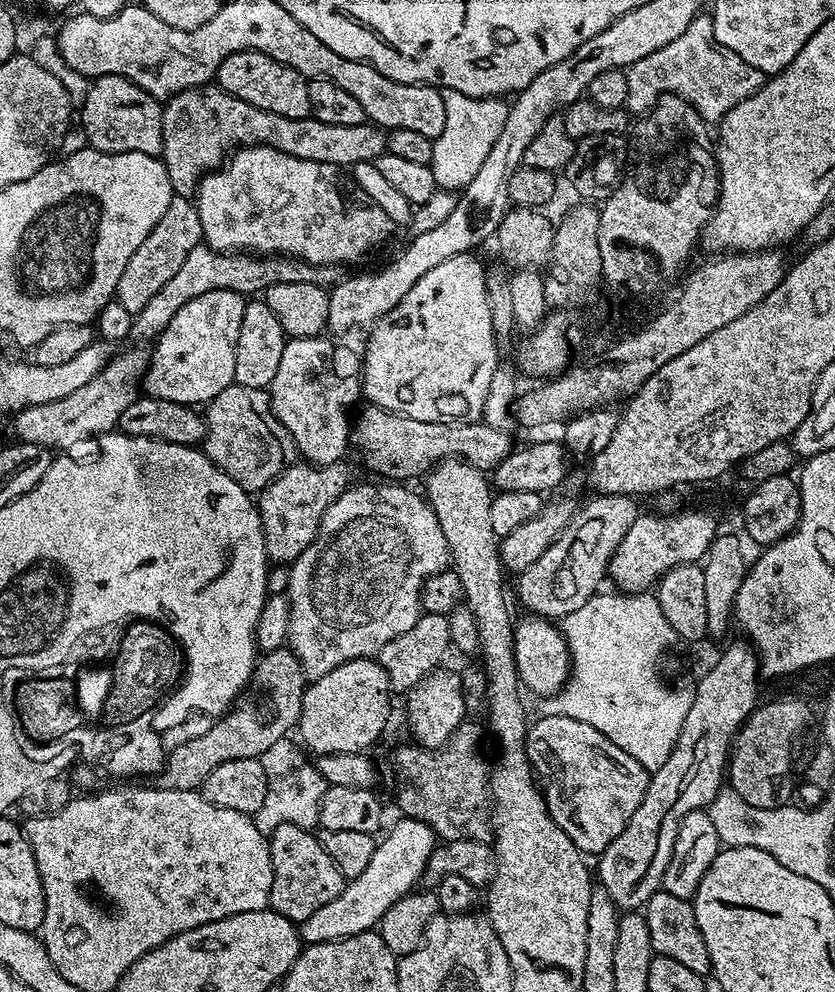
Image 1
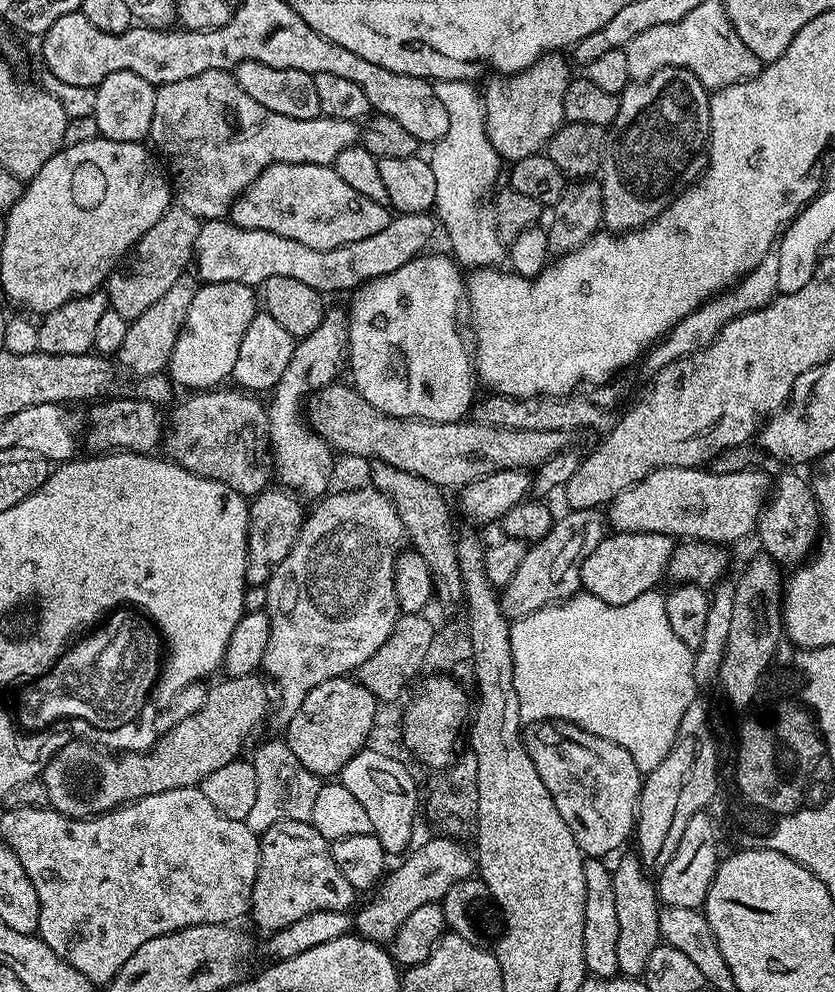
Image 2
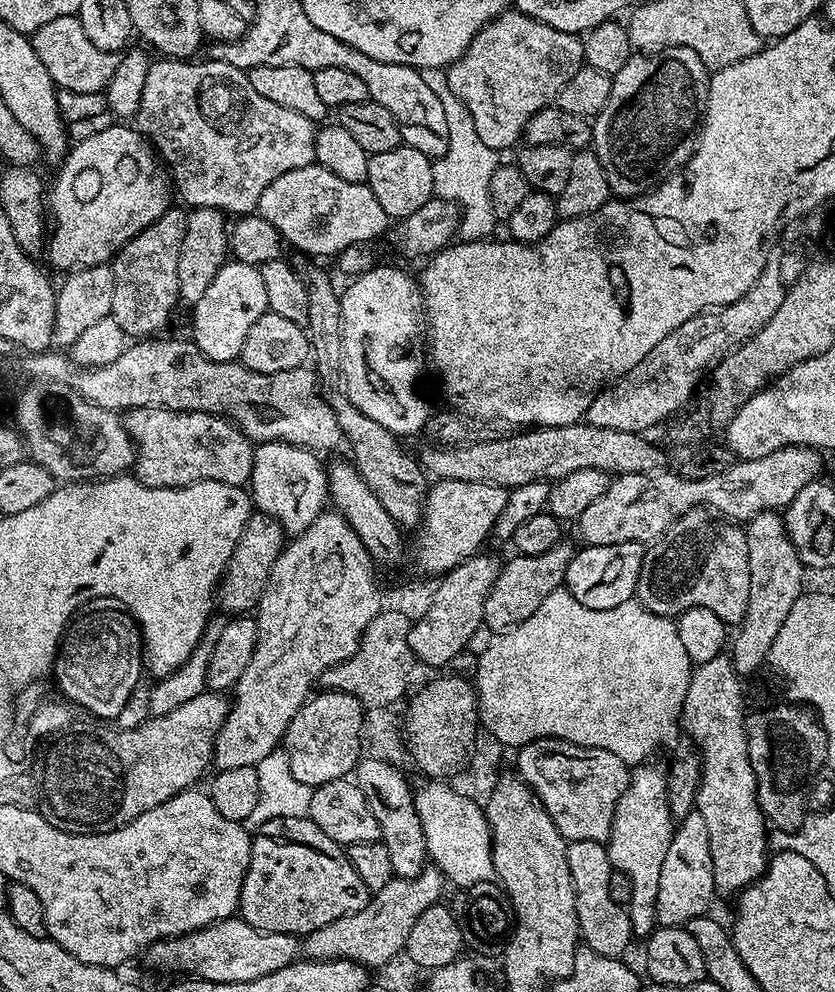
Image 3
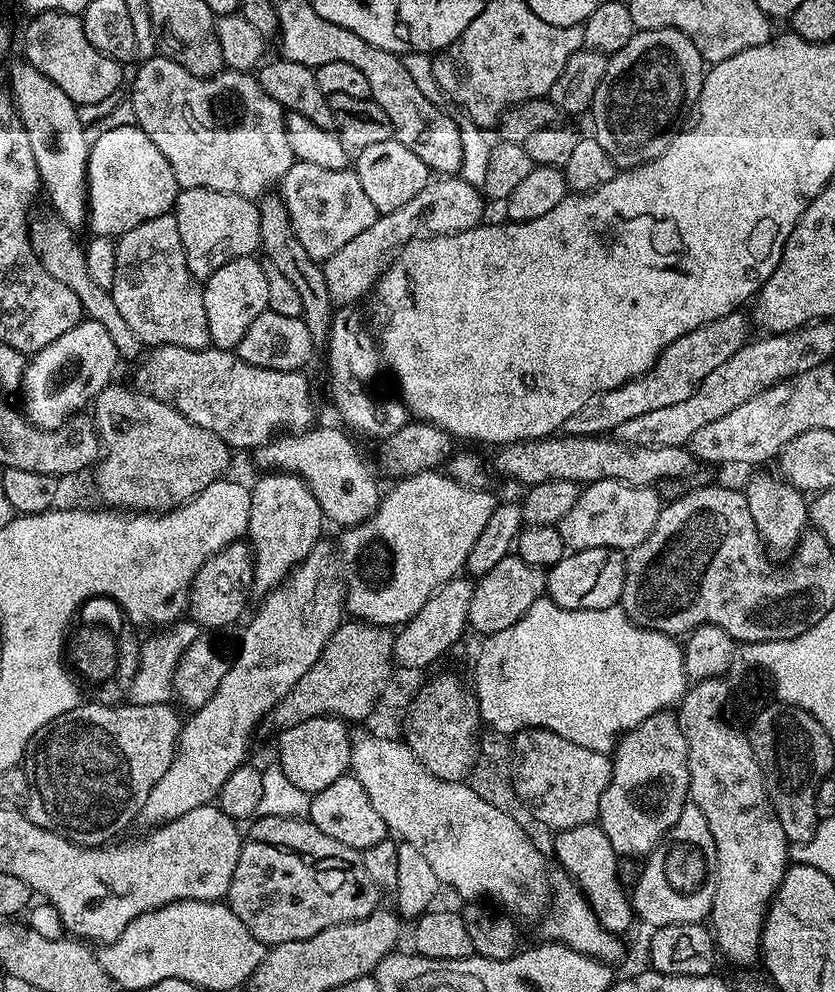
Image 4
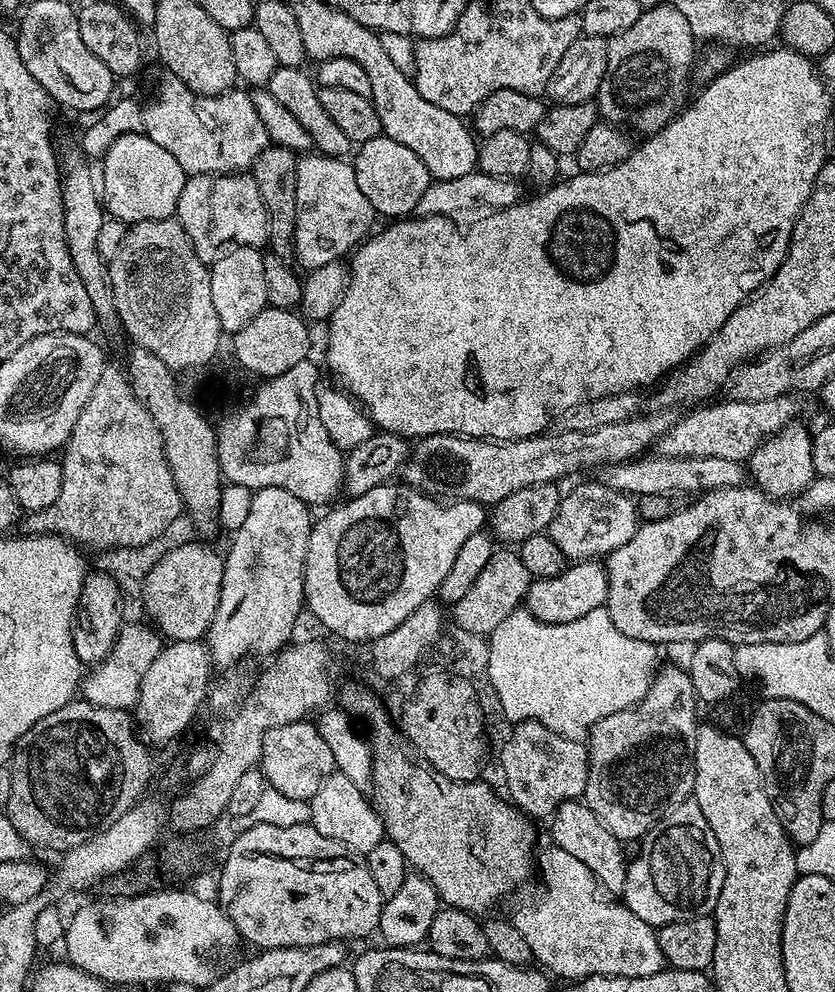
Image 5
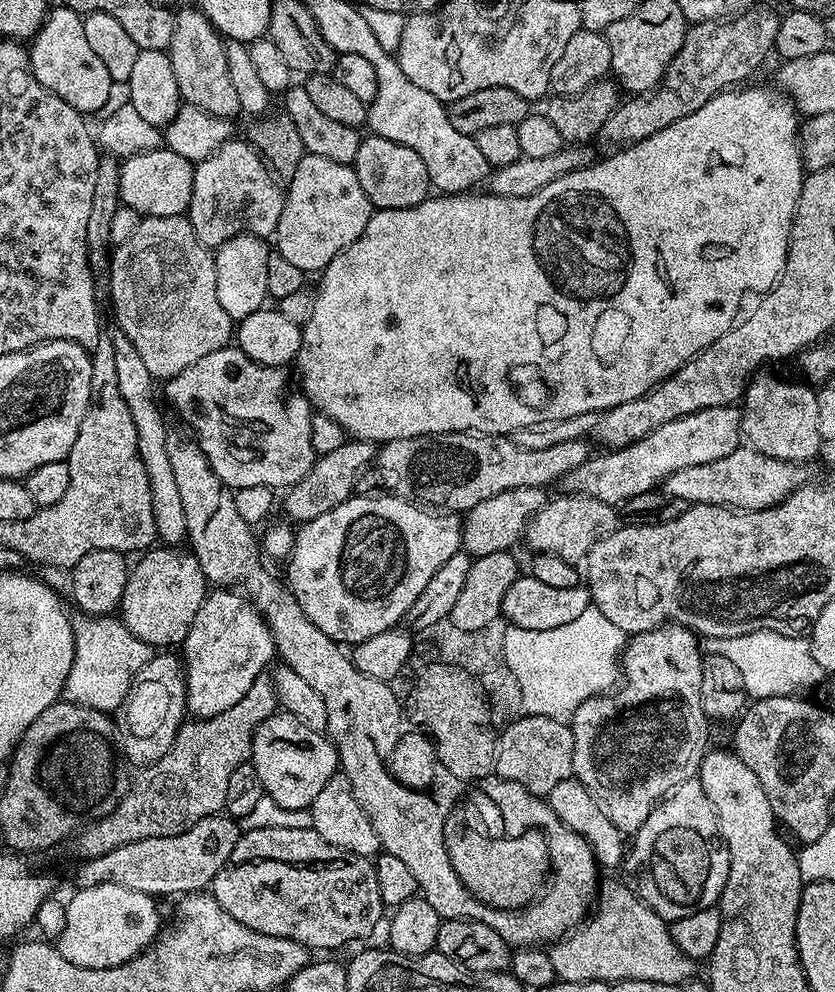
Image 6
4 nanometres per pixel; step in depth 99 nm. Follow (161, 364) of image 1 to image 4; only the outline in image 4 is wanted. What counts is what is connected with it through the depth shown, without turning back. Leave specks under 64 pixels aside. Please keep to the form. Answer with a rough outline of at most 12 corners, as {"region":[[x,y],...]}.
{"region":[[234,258],[203,281],[217,348],[268,311],[264,264]]}

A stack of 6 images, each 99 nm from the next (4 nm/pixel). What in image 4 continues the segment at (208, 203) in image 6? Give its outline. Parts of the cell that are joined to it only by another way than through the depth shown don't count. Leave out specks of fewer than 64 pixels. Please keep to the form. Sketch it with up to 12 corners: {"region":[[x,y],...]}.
{"region":[[182,188],[174,215],[195,280],[261,247],[256,200]]}

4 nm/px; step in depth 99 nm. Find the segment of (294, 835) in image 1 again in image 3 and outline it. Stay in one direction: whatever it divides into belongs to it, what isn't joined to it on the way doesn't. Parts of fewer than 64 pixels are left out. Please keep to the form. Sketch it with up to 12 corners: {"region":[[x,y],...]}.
{"region":[[310,819],[250,854],[238,916],[303,938],[370,893]]}

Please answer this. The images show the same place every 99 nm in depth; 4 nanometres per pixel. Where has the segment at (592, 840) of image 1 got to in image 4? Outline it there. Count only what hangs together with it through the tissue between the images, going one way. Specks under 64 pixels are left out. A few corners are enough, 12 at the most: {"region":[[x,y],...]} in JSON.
{"region":[[545,728],[511,737],[518,798],[557,833],[593,823],[605,753]]}

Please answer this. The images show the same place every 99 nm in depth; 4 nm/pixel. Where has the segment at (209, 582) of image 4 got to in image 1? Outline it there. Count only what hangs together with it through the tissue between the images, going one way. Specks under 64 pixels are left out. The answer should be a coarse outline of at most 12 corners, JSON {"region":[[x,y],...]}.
{"region":[[289,463],[258,496],[266,554],[291,565],[350,486],[347,463]]}

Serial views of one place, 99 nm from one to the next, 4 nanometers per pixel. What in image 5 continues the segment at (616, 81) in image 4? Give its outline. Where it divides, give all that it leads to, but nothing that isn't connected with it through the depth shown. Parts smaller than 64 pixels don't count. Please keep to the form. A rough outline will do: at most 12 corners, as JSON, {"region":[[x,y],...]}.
{"region":[[643,9],[608,40],[599,119],[659,132],[685,107],[698,41]]}

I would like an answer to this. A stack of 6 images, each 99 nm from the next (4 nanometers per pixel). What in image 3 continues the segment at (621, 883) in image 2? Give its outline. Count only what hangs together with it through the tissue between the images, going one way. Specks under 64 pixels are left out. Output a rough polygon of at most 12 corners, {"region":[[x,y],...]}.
{"region":[[633,767],[606,847],[632,935],[656,931],[674,817],[668,772]]}

